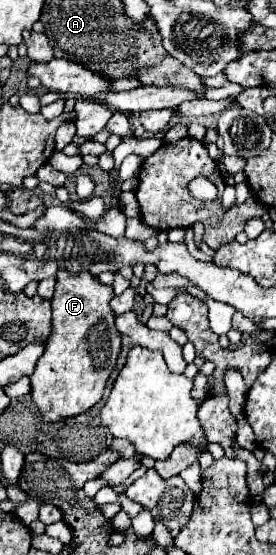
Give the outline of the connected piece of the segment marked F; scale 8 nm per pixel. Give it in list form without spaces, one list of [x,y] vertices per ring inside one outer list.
[[[58,271],[58,283],[52,297],[52,335],[46,343],[44,355],[38,359],[36,371],[30,375],[32,401],[38,405],[40,415],[46,423],[56,423],[68,417],[82,415],[102,399],[108,377],[116,369],[116,361],[122,349],[122,337],[114,327],[114,311],[110,309],[112,297],[112,287],[102,285],[92,275],[80,273],[72,277],[68,271]]]

